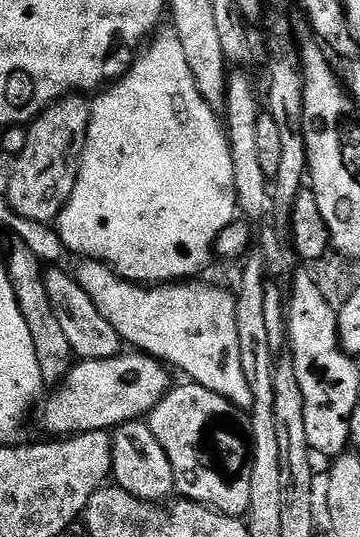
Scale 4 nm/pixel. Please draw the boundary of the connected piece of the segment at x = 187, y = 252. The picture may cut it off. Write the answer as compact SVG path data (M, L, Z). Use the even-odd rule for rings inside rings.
M174 28L165 29L156 32L146 42L145 48L132 60L129 68L120 76L124 77L116 85L108 84L98 94L100 97L91 101L89 131L85 139L83 158L79 160L77 183L73 187L73 195L69 195L69 203L57 218L57 232L63 241L64 250L71 252L72 249L73 252L80 253L78 256L83 259L105 261L124 281L136 283L174 283L198 278L202 274L199 272L213 261L217 235L221 235L221 231L225 231L225 227L229 227L229 223L237 219L239 209L239 196L233 183L233 155L227 142L224 122L220 114L209 103L205 103L201 91L197 91L197 83L193 79L193 71L189 71L189 62L185 59L181 39L177 39Z

